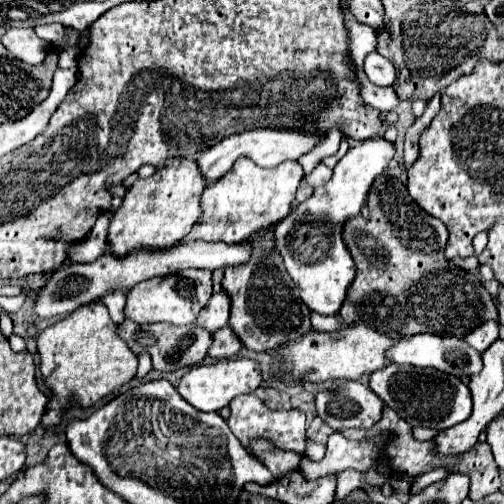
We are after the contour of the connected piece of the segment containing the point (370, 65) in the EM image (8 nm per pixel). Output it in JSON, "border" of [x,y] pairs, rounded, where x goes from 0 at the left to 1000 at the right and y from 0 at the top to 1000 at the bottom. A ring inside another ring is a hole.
{"border":[[[736,103],[724,115],[724,147],[732,155],[732,163],[740,163],[744,171],[780,171],[788,159],[788,143],[780,135],[780,127],[760,115],[752,103]]]}

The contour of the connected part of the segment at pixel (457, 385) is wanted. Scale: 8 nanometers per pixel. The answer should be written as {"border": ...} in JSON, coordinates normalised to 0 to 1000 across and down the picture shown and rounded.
{"border":[[[772,722],[736,742],[732,766],[740,766],[740,778],[815,845],[887,853],[935,825],[931,770],[907,746],[863,730]]]}

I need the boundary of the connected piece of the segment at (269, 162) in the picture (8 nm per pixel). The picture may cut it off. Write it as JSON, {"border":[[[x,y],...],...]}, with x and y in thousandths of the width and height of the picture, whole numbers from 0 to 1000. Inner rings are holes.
{"border":[[[526,254],[526,258],[498,258],[498,262],[478,262],[478,266],[462,266],[446,278],[438,278],[435,286],[403,298],[395,306],[391,333],[407,357],[407,365],[423,365],[431,353],[446,349],[446,341],[454,341],[466,325],[470,313],[478,310],[494,310],[502,321],[510,321],[518,333],[542,333],[565,317],[589,317],[597,306],[609,306],[629,278],[637,278],[637,270],[625,266],[605,266],[605,262],[589,262],[589,258],[565,258],[558,262],[554,254]]]}

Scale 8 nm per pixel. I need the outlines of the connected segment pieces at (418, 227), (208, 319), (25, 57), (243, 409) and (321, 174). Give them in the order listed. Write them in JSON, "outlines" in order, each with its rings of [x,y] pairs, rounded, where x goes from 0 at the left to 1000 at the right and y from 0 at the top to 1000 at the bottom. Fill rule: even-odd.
{"outlines":[[[[756,345],[740,361],[728,393],[732,437],[716,425],[696,433],[685,444],[685,484],[704,516],[708,548],[692,567],[692,587],[673,615],[681,639],[692,643],[724,643],[732,651],[748,651],[748,659],[764,659],[764,667],[819,667],[831,659],[875,663],[923,671],[931,659],[950,651],[966,635],[986,635],[986,611],[970,579],[958,579],[950,548],[927,536],[903,536],[879,508],[879,488],[887,480],[887,452],[875,437],[839,421],[819,393],[812,389],[804,365],[788,349]],[[736,587],[780,595],[736,595]]],[[[446,579],[423,583],[415,603],[395,619],[387,643],[411,651],[411,659],[427,659],[450,647],[454,635],[454,591]]],[[[22,56],[2,83],[10,87],[10,95],[38,119],[46,119],[50,127],[85,127],[97,91],[89,87],[89,79],[81,79],[65,56]]],[[[482,782],[482,786],[462,790],[454,810],[458,810],[458,825],[454,825],[450,841],[486,889],[498,889],[498,873],[518,869],[518,873],[530,873],[542,889],[585,897],[597,909],[605,905],[605,889],[609,889],[609,873],[613,873],[609,869],[609,845],[605,845],[605,817],[597,817],[589,810],[581,810],[581,813],[534,813],[506,782]]],[[[629,325],[625,337],[609,349],[609,365],[613,365],[613,369],[637,369],[637,365],[645,365],[653,353],[657,353],[657,337],[653,337],[649,329],[641,329],[641,325]]]]}

